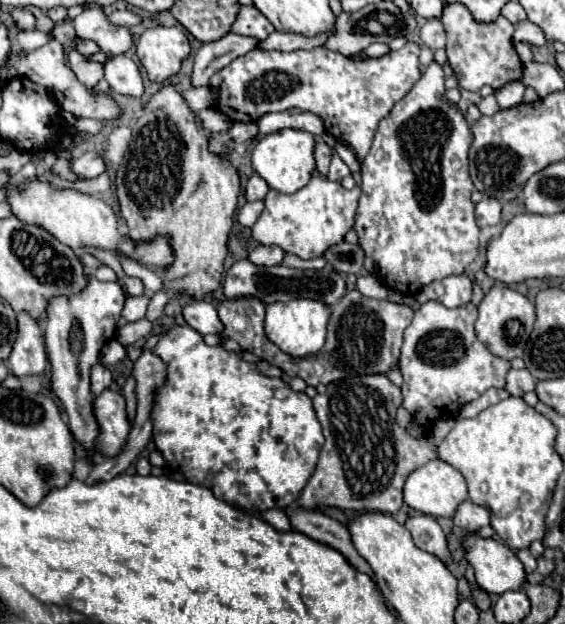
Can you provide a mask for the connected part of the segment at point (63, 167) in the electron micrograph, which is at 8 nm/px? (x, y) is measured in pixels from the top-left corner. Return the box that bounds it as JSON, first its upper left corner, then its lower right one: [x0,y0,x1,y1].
[51,157,81,181]

